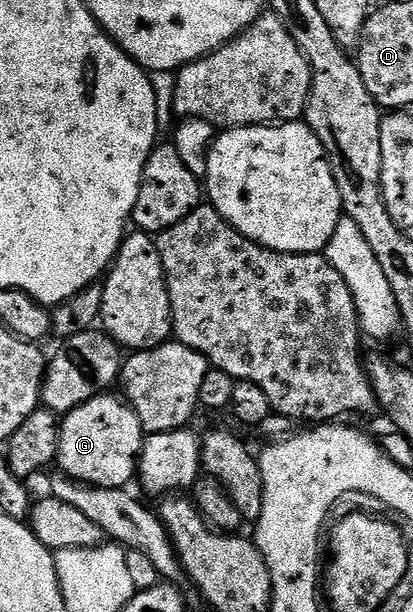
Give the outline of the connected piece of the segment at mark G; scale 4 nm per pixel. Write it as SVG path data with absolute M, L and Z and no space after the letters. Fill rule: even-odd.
M100 394L89 402L77 406L72 412L62 417L59 429L61 442L59 443L59 459L57 468L70 480L77 480L81 484L91 484L95 488L127 488L136 479L139 470L139 455L143 449L145 433L137 414L128 406L127 401L118 395Z

